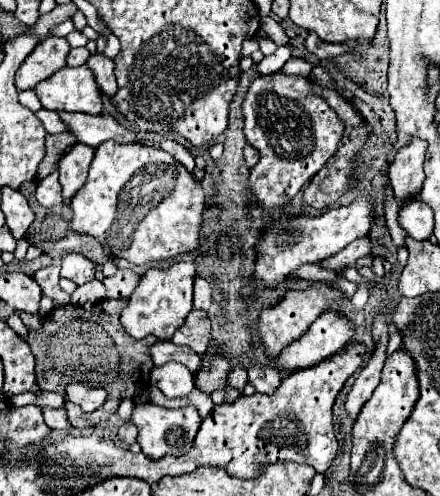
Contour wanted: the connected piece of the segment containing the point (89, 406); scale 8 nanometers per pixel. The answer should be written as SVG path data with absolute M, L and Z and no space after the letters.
M69 384L65 388L67 398L87 413L92 413L107 400L107 392L103 388L91 388L87 384Z

